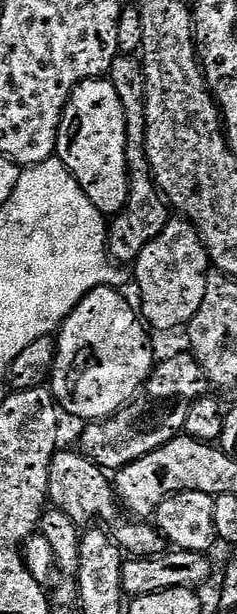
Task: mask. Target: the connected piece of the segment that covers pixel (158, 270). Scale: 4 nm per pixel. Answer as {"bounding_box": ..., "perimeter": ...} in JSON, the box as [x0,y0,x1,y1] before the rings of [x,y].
{"bounding_box":[132,217,208,331],"perimeter":[[[174,217],[166,228],[161,228],[155,238],[144,245],[132,264],[132,270],[138,282],[138,299],[142,302],[140,315],[147,328],[174,331],[177,327],[182,329],[187,326],[204,299],[208,276],[205,266],[202,240],[198,238],[198,232],[181,217]]]}

